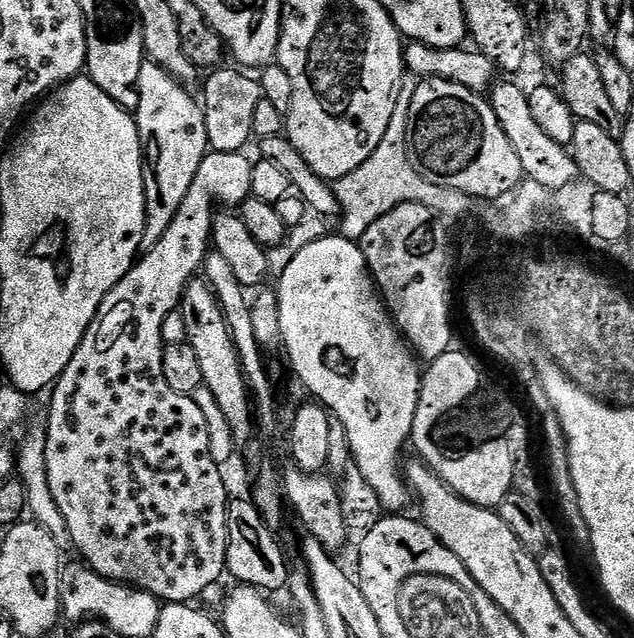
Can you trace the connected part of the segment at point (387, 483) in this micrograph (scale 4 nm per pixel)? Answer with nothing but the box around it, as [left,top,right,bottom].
[278,233,422,513]

